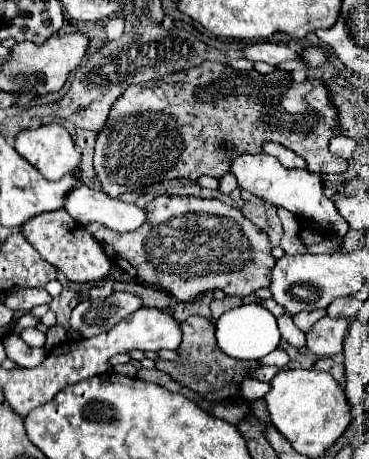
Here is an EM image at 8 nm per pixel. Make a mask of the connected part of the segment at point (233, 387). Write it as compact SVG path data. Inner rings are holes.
M190 316L182 322L182 344L180 344L180 358L176 362L158 360L156 368L170 374L176 382L190 388L192 392L200 394L202 398L210 402L220 402L226 398L240 398L240 382L248 376L248 370L258 366L256 362L248 360L236 360L226 356L214 336L214 322L202 318L202 316Z

